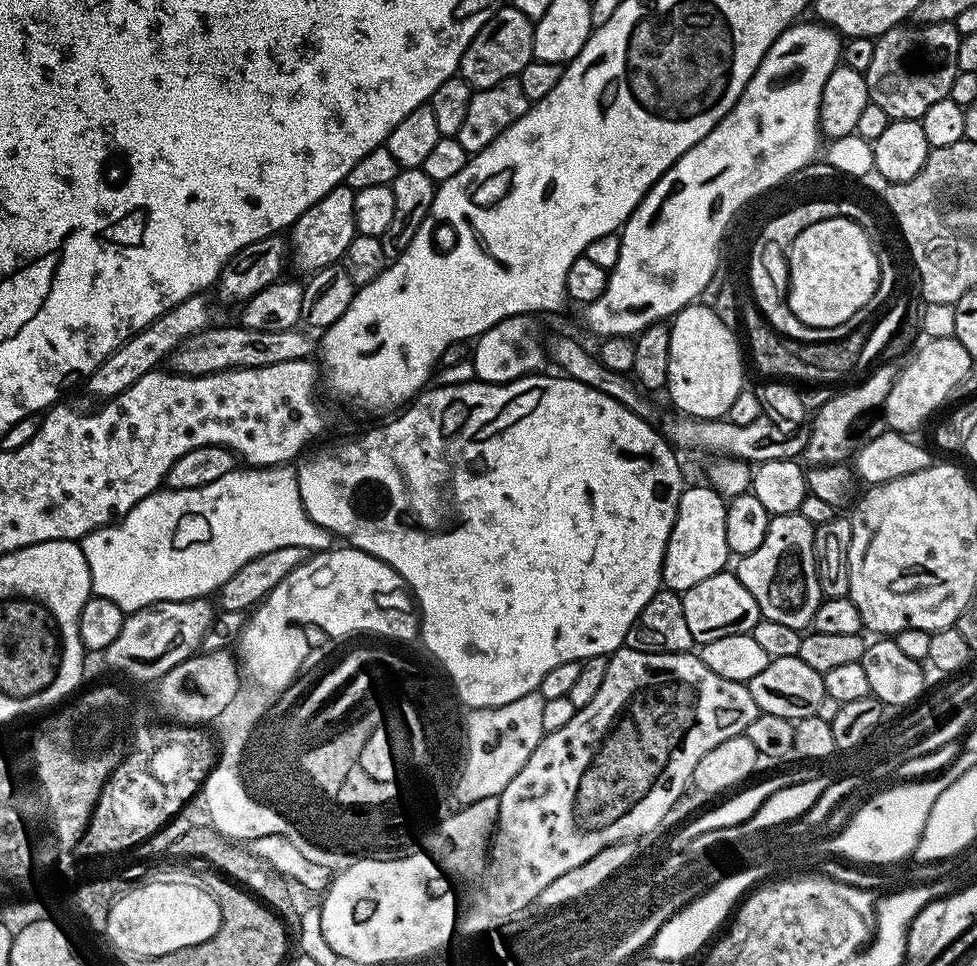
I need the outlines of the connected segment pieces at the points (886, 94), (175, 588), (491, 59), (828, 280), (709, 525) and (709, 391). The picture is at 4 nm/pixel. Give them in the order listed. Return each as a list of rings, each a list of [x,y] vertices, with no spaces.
[[[905,23],[882,33],[874,46],[874,59],[866,73],[868,98],[871,103],[882,106],[889,120],[919,120],[934,102],[948,99],[948,91],[958,71],[958,42],[961,35],[955,23],[918,24]]]
[[[244,466],[239,470],[223,474],[222,478],[210,482],[209,485],[198,486],[194,489],[168,488],[151,492],[149,496],[138,501],[127,514],[119,517],[115,522],[105,524],[103,528],[95,528],[83,540],[79,541],[79,546],[84,552],[90,570],[93,593],[102,598],[110,598],[110,602],[117,604],[126,614],[163,600],[198,600],[211,597],[222,586],[222,582],[226,582],[226,578],[230,578],[230,574],[234,574],[234,570],[246,566],[246,562],[250,562],[250,558],[258,558],[258,554],[266,554],[266,550],[278,550],[278,546],[302,546],[307,548],[309,553],[315,554],[331,549],[333,544],[332,533],[327,532],[322,526],[318,526],[306,514],[306,510],[302,506],[302,494],[298,494],[296,469],[292,466],[278,468]]]
[[[511,6],[497,7],[481,23],[478,34],[465,44],[462,58],[458,61],[458,76],[465,80],[472,90],[498,86],[498,82],[519,77],[520,71],[534,58],[532,55],[533,21],[522,14],[522,10]]]
[[[847,215],[831,216],[829,220],[814,222],[814,226],[806,226],[798,238],[794,238],[787,249],[788,290],[786,305],[799,323],[815,328],[834,327],[845,324],[854,318],[862,306],[873,298],[879,285],[881,257],[876,254],[871,235],[856,221]]]
[[[688,486],[680,493],[676,521],[664,551],[662,580],[671,591],[683,594],[690,586],[698,586],[698,582],[725,571],[727,564],[724,563],[730,560],[726,542],[727,513],[725,497],[711,486]]]
[[[701,302],[688,304],[671,317],[670,327],[670,370],[668,371],[667,395],[672,395],[671,407],[685,416],[697,416],[700,420],[719,420],[727,417],[734,398],[746,387],[742,344],[736,341],[736,332],[722,318],[718,318],[715,307],[708,308]]]

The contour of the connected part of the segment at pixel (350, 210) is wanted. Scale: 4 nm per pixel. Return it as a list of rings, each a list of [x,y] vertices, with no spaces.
[[[346,184],[336,185],[314,206],[307,208],[290,229],[290,260],[303,274],[337,263],[358,234],[354,216],[354,193]]]

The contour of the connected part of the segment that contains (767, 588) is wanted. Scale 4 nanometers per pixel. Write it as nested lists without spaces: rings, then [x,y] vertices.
[[[799,512],[771,517],[762,546],[735,561],[734,574],[754,594],[763,619],[801,630],[811,625],[822,599],[814,558],[815,533],[814,525],[806,522]]]

